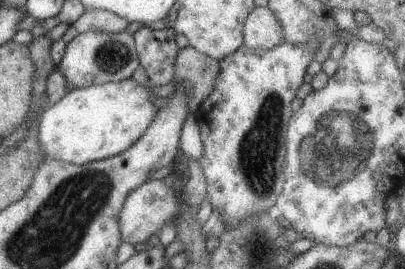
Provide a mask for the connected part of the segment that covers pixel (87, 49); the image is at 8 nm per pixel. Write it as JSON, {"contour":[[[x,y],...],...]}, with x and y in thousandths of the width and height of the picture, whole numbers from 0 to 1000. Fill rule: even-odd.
{"contour":[[[217,115],[193,123],[165,160],[158,208],[138,253],[158,279],[168,320],[198,327],[319,294],[346,242],[331,130],[311,115]]]}

